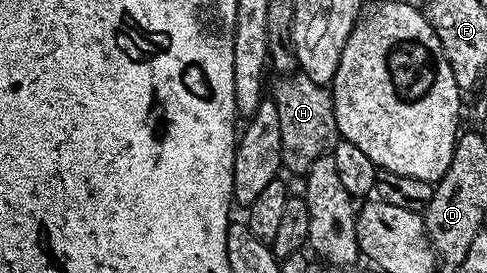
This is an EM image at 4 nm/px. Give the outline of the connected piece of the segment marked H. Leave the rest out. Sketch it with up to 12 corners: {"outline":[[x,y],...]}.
{"outline":[[274,84],[282,167],[304,174],[339,139],[331,89]]}

